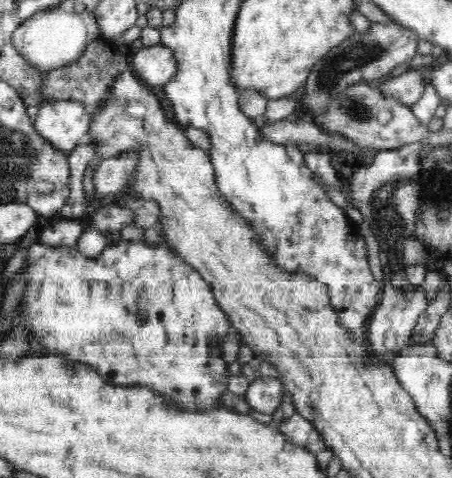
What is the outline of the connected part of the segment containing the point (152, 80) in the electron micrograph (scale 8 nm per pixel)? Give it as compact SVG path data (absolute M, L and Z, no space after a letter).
M162 44L142 46L133 61L132 70L150 87L164 86L176 73L175 54Z

